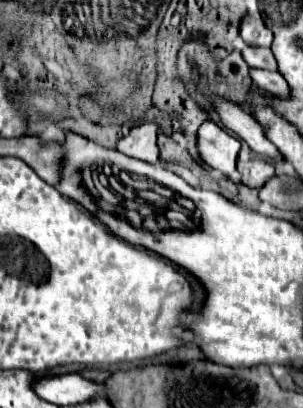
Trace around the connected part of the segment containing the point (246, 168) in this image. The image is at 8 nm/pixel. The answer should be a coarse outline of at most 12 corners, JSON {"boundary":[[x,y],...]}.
{"boundary":[[262,159],[240,161],[244,185],[260,189],[274,175]]}

